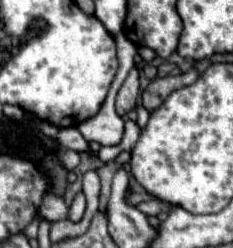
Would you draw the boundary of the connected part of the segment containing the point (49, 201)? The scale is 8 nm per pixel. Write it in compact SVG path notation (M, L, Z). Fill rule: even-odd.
M44 193L42 203L40 203L40 207L38 207L38 215L40 215L40 217L66 219L66 217L68 217L68 207L66 207L66 203L64 203L60 197L56 197L56 195L52 195L52 193Z

